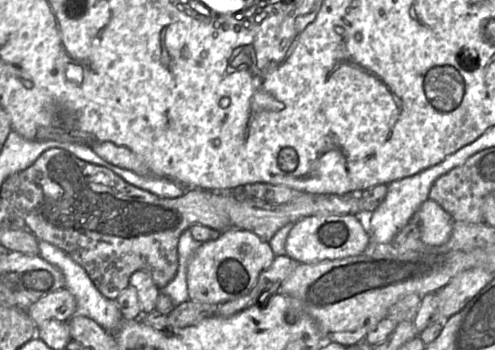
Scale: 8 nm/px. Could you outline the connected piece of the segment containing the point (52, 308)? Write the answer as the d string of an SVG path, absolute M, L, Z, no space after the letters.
M63 287L33 302L27 313L36 327L39 327L51 319L68 321L76 314L76 309L75 297Z

